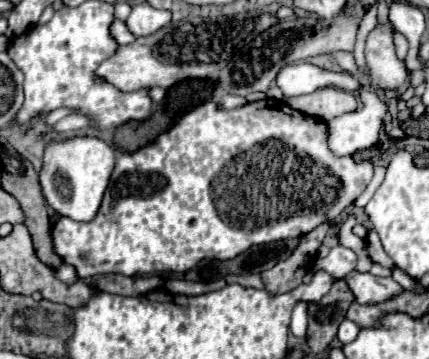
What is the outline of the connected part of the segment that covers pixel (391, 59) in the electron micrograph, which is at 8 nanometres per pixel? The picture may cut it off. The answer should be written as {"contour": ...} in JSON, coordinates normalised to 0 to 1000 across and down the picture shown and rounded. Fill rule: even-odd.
{"contour":[[[914,70],[876,75],[853,109],[853,187],[867,198],[867,248],[928,248],[951,226],[951,192],[928,170],[914,114]]]}

